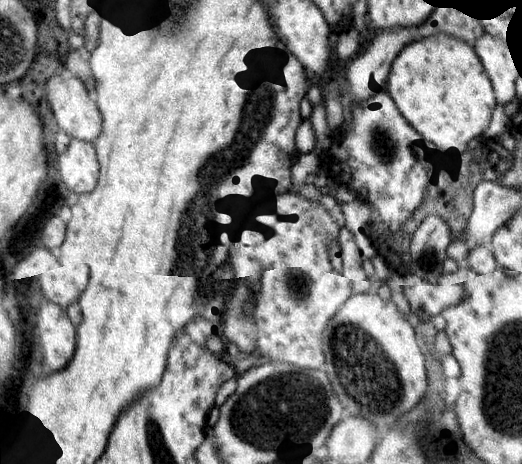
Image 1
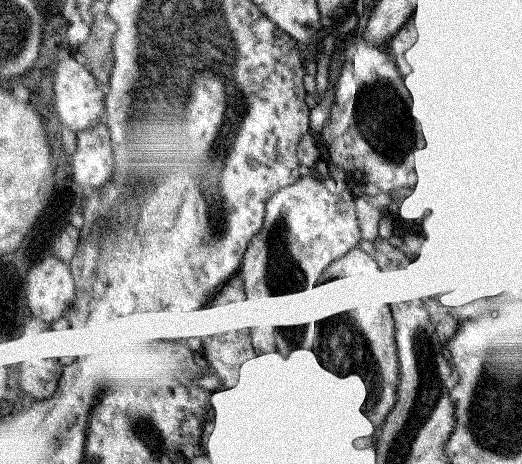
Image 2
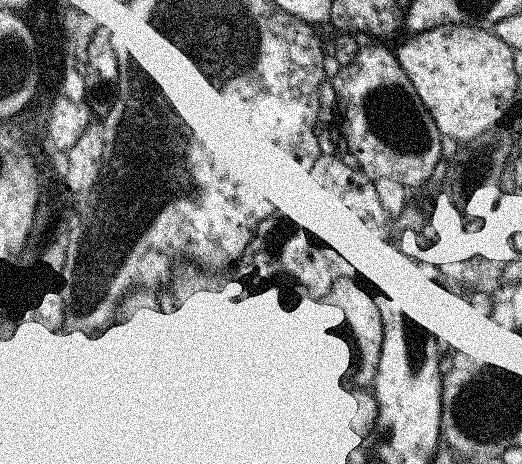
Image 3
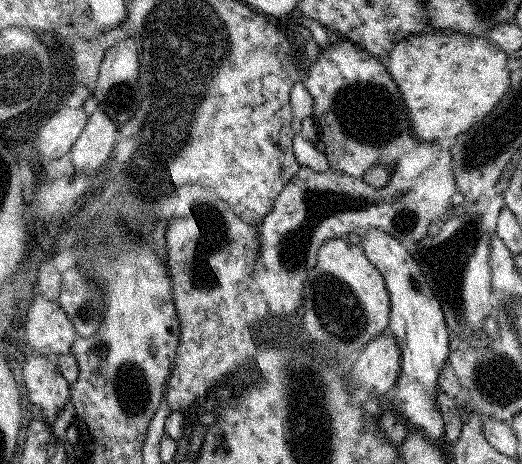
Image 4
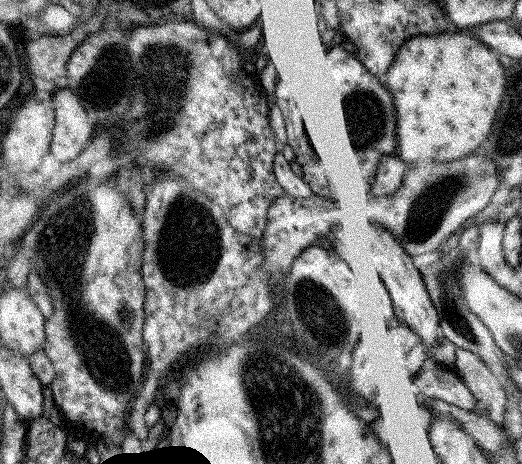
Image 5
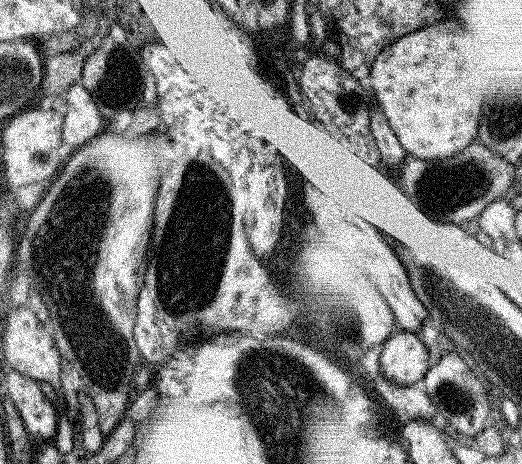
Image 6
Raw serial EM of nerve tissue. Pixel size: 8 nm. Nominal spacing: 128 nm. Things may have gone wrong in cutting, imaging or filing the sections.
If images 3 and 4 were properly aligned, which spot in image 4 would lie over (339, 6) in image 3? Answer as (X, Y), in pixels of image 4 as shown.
(321, 8)

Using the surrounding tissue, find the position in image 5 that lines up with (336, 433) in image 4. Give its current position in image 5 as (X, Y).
(314, 456)

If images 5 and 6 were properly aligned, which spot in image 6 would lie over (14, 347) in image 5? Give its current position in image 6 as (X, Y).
(23, 359)

